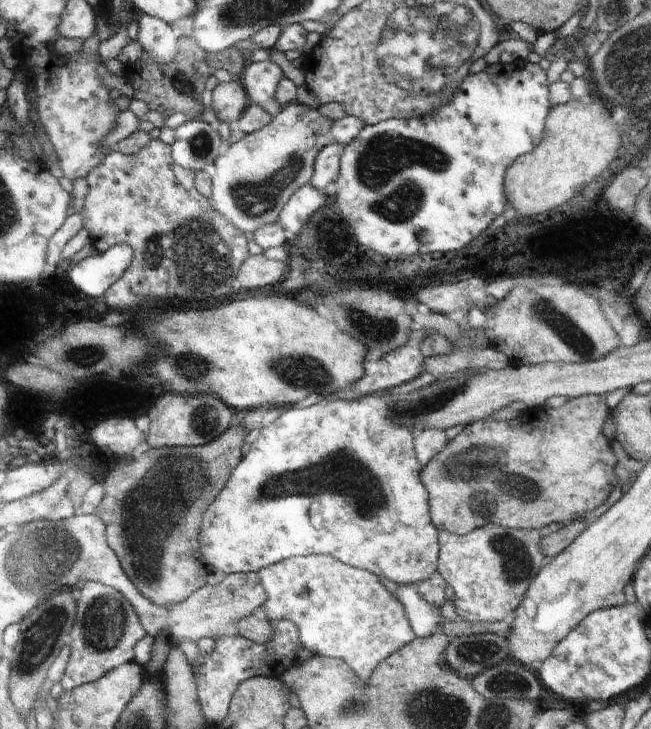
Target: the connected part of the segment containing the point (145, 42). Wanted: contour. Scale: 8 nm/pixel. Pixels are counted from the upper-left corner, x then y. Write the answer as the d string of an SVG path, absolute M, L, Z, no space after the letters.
M142 15L138 20L138 44L160 64L168 64L178 54L178 40L173 27L154 16Z

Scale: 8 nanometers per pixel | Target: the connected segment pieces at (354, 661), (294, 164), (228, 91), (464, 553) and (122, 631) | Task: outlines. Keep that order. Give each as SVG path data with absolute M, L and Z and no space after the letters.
M329 554L284 559L259 570L258 578L268 596L258 614L272 622L294 622L305 649L314 655L344 660L363 683L376 672L380 662L415 640L402 602L380 583L378 575L340 562Z
M294 102L283 107L263 129L246 134L230 147L224 147L223 152L213 162L215 172L211 177L212 202L215 202L220 216L226 222L234 224L244 234L254 233L260 226L276 223L284 205L314 176L316 157L328 142L332 142L330 137L332 124L334 121L320 114L318 108Z
M238 79L219 83L212 90L212 108L218 120L235 125L249 105L248 96Z
M491 524L472 530L471 533L458 536L446 530L439 530L439 562L437 569L445 583L454 588L456 595L453 605L458 619L469 622L495 622L503 620L508 612L519 608L540 569L547 563L546 554L542 550L541 529L522 530L504 528Z
M88 580L82 588L74 588L69 593L76 600L76 614L68 636L71 655L61 678L63 690L98 681L111 670L135 662L136 645L147 636L135 607L115 587Z

